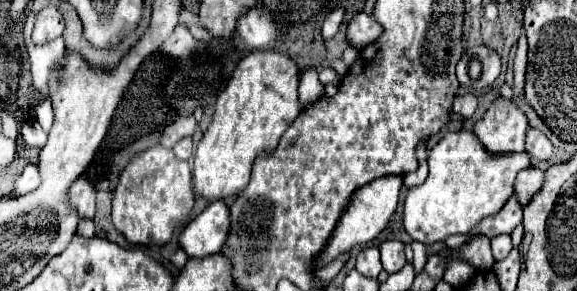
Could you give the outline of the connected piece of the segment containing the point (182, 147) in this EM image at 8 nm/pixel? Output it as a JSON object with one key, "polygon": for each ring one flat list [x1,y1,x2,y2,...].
{"polygon":[[183,138,181,142,177,142,177,144,175,144,175,148,173,148,173,152,175,152,175,156,177,156,179,160,189,160,189,158,191,158,191,154,193,154,191,138]]}

